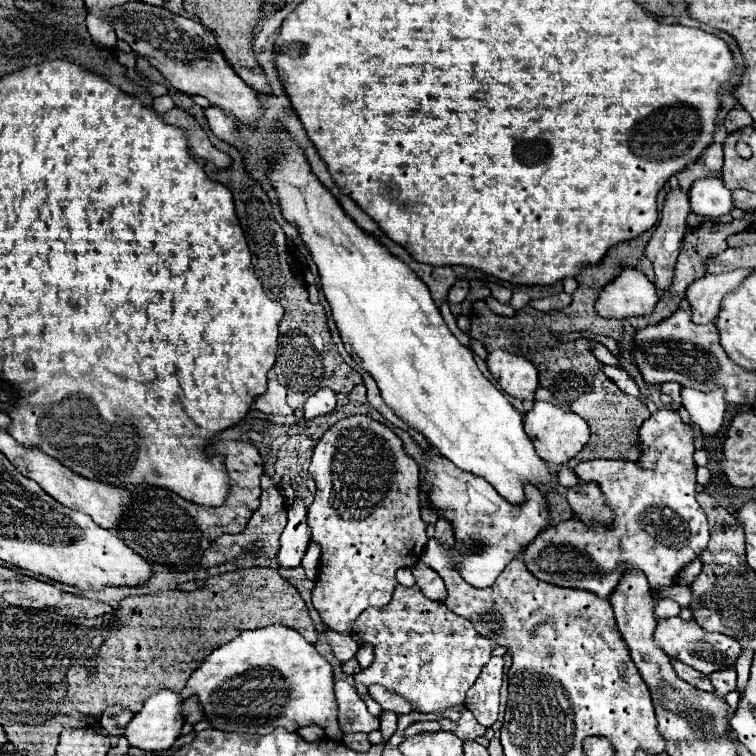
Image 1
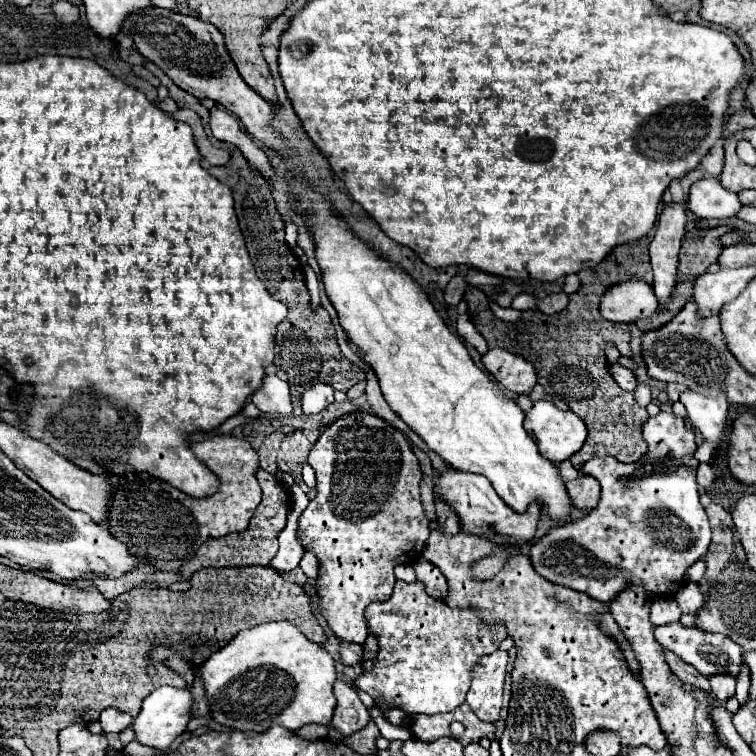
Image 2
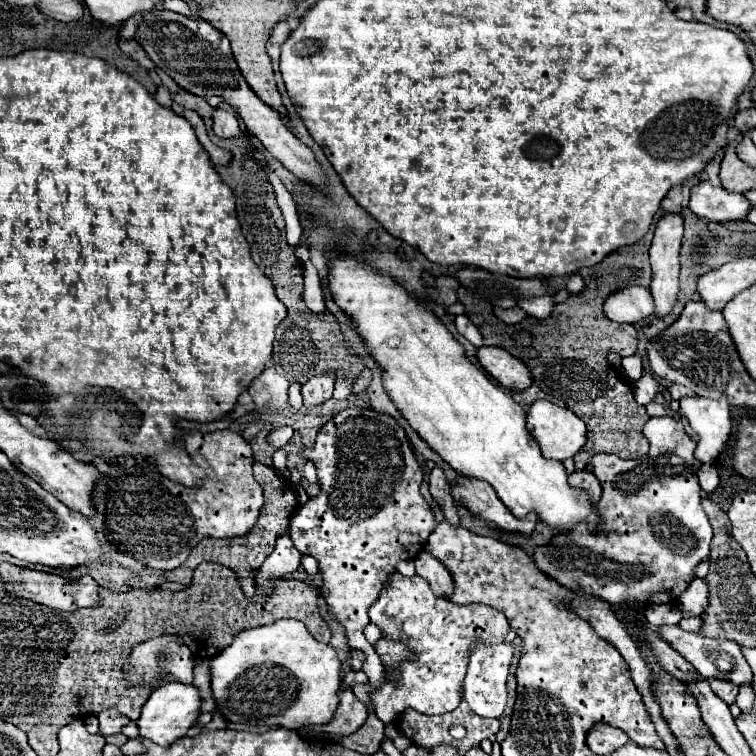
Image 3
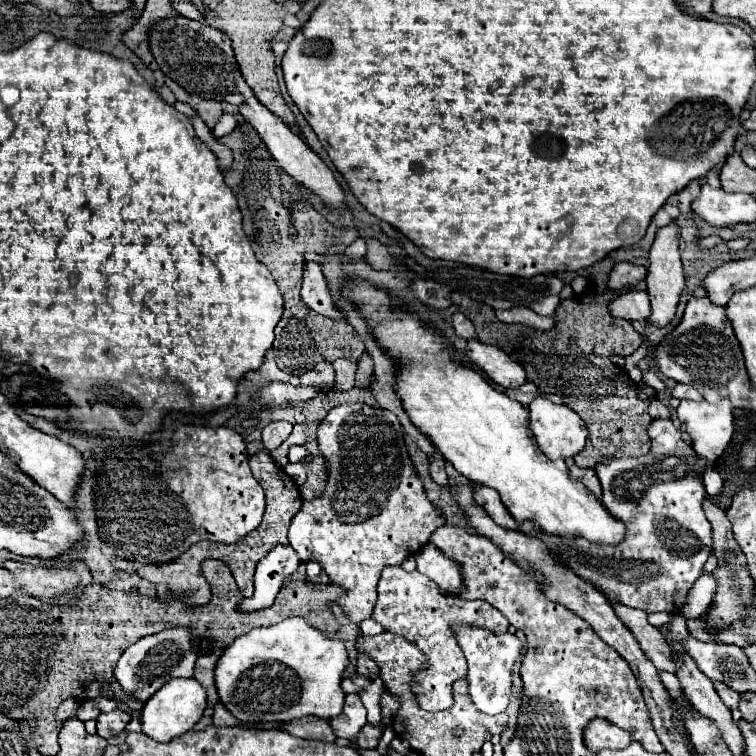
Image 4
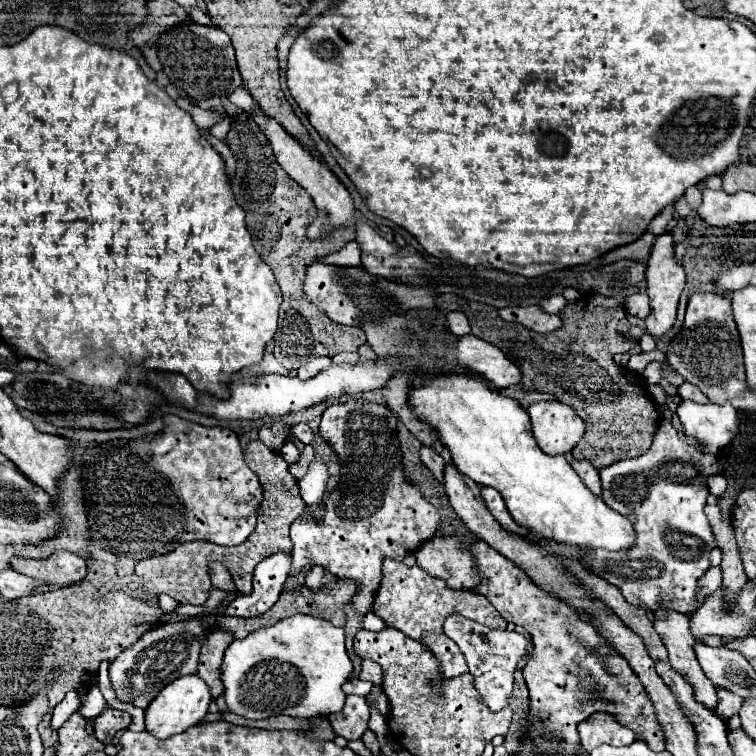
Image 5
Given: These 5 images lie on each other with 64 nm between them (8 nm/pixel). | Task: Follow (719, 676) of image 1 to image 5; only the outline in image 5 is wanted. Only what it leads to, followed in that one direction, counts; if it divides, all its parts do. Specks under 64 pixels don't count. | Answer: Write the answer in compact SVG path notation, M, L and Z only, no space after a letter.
M718 688L718 708L716 708L716 714L722 716L722 718L730 718L734 716L742 706L742 698L728 692L726 688Z

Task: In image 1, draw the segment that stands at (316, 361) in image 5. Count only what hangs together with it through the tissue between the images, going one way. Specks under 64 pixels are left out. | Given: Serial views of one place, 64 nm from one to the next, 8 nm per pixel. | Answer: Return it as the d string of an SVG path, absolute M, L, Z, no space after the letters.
M320 388L316 394L312 394L304 404L304 416L316 418L332 412L336 408L336 394L328 388Z

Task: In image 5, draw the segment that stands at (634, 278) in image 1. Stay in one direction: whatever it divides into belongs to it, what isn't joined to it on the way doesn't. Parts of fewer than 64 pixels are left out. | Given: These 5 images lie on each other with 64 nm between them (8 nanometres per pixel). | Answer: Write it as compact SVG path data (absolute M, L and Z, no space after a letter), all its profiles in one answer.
M636 292L626 298L622 308L636 318L646 318L650 314L650 304L648 304L648 294L646 292Z

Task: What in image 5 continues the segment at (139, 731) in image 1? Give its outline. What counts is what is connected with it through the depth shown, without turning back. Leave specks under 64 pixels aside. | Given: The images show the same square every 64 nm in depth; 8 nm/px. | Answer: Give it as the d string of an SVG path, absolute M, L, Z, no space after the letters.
M196 674L176 678L166 688L162 688L160 694L146 708L146 712L144 712L144 716L146 716L146 732L150 732L150 734L154 734L156 738L162 738L162 740L166 740L166 738L170 738L174 734L180 734L186 728L196 726L198 722L204 720L204 716L208 712L208 706L210 706L210 700L212 698L210 698L208 686Z

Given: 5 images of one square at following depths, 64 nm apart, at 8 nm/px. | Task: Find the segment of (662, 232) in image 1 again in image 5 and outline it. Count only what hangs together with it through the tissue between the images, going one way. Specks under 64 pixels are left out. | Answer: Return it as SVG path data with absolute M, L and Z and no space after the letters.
M664 232L662 236L658 236L658 240L652 246L648 268L646 268L646 282L648 282L648 296L650 296L650 308L652 310L644 322L646 322L646 328L652 336L662 336L674 326L678 298L680 298L680 292L682 292L684 282L686 282L684 268L674 254L674 240L672 240L670 232Z

